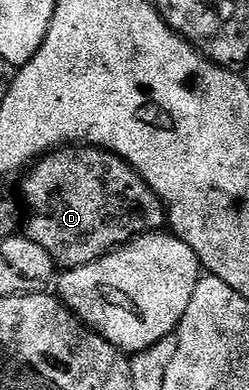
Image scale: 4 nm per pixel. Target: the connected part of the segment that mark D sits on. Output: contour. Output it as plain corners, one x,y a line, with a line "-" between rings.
77,144
55,149
31,165
23,173
22,179
19,199
26,220
28,216
26,235
38,242
38,246
44,247
46,254
50,254
50,258
54,258
64,270
86,266
107,252
129,244
143,232
161,231
166,224
166,209
158,194
154,194
152,187
138,175
134,166
130,166
118,154
107,152
105,148

